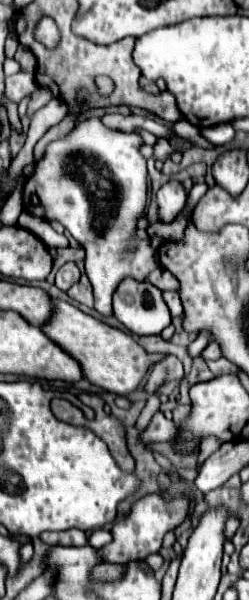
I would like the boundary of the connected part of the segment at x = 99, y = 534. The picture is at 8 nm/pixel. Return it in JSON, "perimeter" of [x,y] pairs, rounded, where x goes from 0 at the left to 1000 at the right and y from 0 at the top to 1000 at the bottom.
{"perimeter":[[[386,882],[369,892],[361,892],[361,908],[369,912],[418,912],[434,908],[434,902],[450,902],[450,888],[426,885],[426,882]]]}

